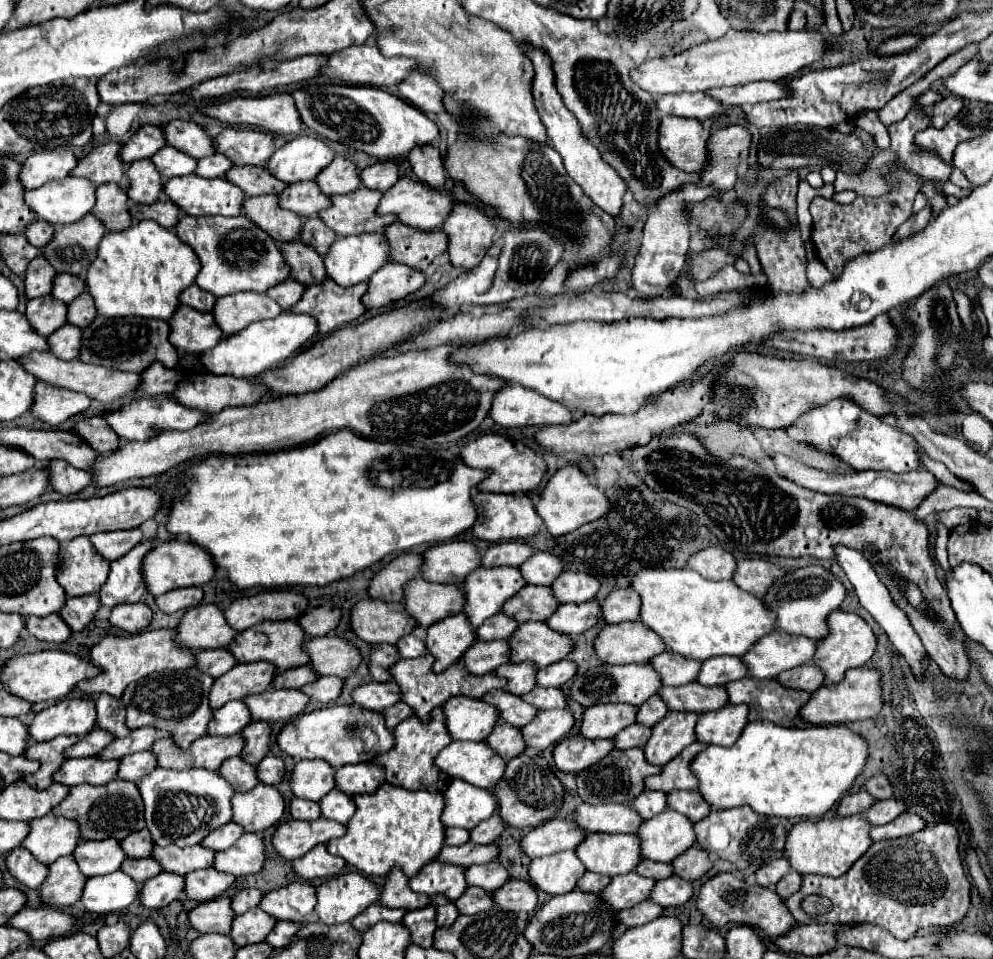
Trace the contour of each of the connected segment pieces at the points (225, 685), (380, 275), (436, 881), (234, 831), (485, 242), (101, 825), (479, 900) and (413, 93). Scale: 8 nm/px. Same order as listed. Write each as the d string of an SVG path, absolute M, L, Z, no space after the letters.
M240 663L232 671L220 675L210 691L210 707L220 709L232 699L244 699L252 693L266 691L278 669L272 663Z
M390 261L388 267L382 267L372 279L368 279L368 293L364 295L364 305L368 309L380 309L398 299L408 297L418 291L426 281L422 271L414 271L404 263Z
M432 861L428 863L418 877L410 879L410 887L416 893L426 893L426 895L446 895L448 899L456 901L466 889L466 867L462 865L452 865L452 863L440 863Z
M228 823L224 827L220 827L220 831L214 831L212 835L208 835L208 839L204 839L204 847L212 847L214 851L224 851L228 847L232 847L240 837L244 835L244 827L238 823Z
M458 201L442 225L448 235L450 261L456 267L472 269L486 255L494 237L494 219L482 207Z
M114 779L106 785L76 785L70 789L68 799L54 809L56 815L78 819L80 831L84 839L108 839L114 837L118 841L126 839L130 833L146 827L144 823L144 803L138 791L138 785L132 781Z
M470 887L458 901L456 907L462 915L474 915L480 911L488 911L492 909L494 901L492 901L492 893L482 889L482 887Z
M416 75L416 79L408 79L408 83L400 83L396 93L410 101L420 111L444 111L444 89L438 85L432 75Z

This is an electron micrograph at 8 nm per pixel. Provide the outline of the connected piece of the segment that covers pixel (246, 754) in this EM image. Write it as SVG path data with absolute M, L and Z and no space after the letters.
M252 721L244 731L246 747L242 751L242 759L258 765L270 751L270 741L272 741L272 727L268 721Z

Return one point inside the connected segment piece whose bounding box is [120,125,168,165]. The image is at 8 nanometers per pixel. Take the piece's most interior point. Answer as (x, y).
(149, 140)

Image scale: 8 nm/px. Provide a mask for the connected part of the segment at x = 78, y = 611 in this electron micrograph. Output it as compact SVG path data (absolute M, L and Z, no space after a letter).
M82 595L82 597L68 597L64 607L58 611L58 615L64 619L64 623L72 631L82 631L92 619L94 613L100 609L98 595Z

